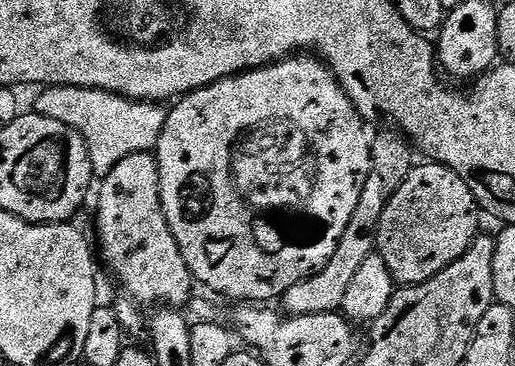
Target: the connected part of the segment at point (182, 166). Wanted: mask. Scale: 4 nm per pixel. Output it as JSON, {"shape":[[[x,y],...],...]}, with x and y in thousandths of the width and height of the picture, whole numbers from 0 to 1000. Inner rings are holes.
{"shape":[[[569,150],[538,161],[505,189],[433,210],[429,221],[379,243],[375,254],[361,254],[348,268],[324,301],[320,347],[305,385],[299,426],[307,445],[315,577],[375,760],[386,776],[390,768],[400,787],[445,811],[450,828],[528,828],[534,811],[536,820],[550,814],[551,801],[571,784],[571,773],[590,768],[616,746],[641,708],[641,697],[649,697],[656,653],[664,653],[664,631],[672,631],[672,617],[680,612],[680,587],[687,587],[687,566],[695,566],[695,544],[703,544],[711,478],[718,478],[722,391],[718,363],[707,355],[707,342],[709,322],[699,317],[652,208],[612,150]]]}

